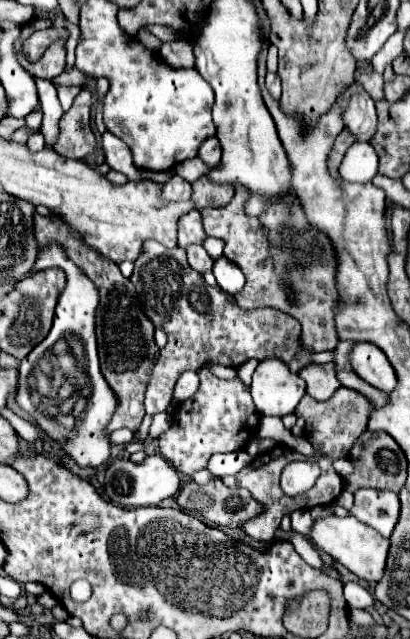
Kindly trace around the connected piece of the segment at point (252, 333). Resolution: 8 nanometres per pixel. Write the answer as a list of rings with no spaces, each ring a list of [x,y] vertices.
[[[147,240],[141,258],[135,262],[131,282],[135,284],[145,316],[155,328],[167,334],[167,346],[159,352],[159,360],[147,380],[145,412],[149,416],[167,412],[179,376],[187,370],[199,370],[207,360],[233,368],[249,358],[265,360],[271,356],[281,358],[287,366],[297,364],[297,370],[311,364],[313,352],[299,346],[301,326],[295,318],[275,308],[239,308],[231,294],[223,292],[219,286],[209,286],[203,276],[189,266],[185,250],[179,246],[169,250],[159,242]]]

